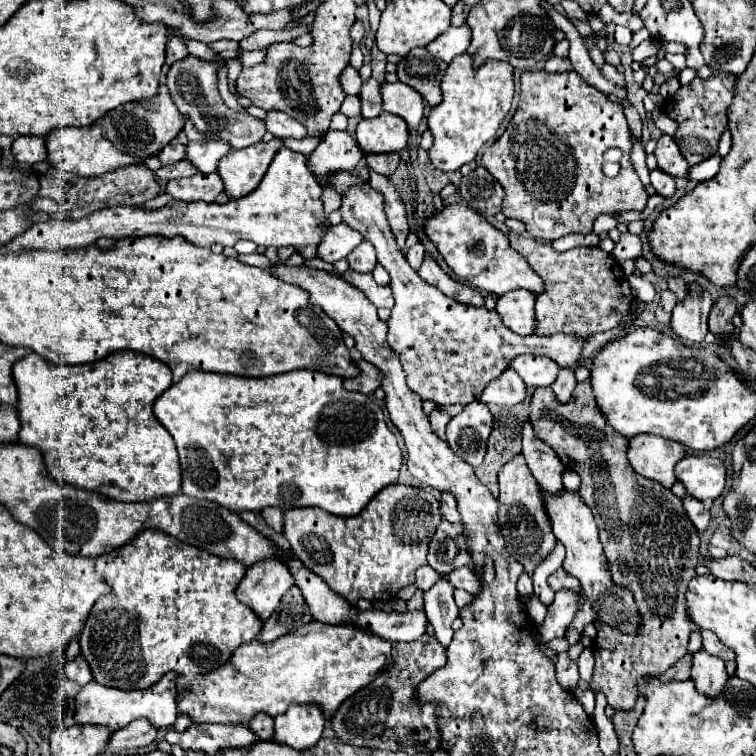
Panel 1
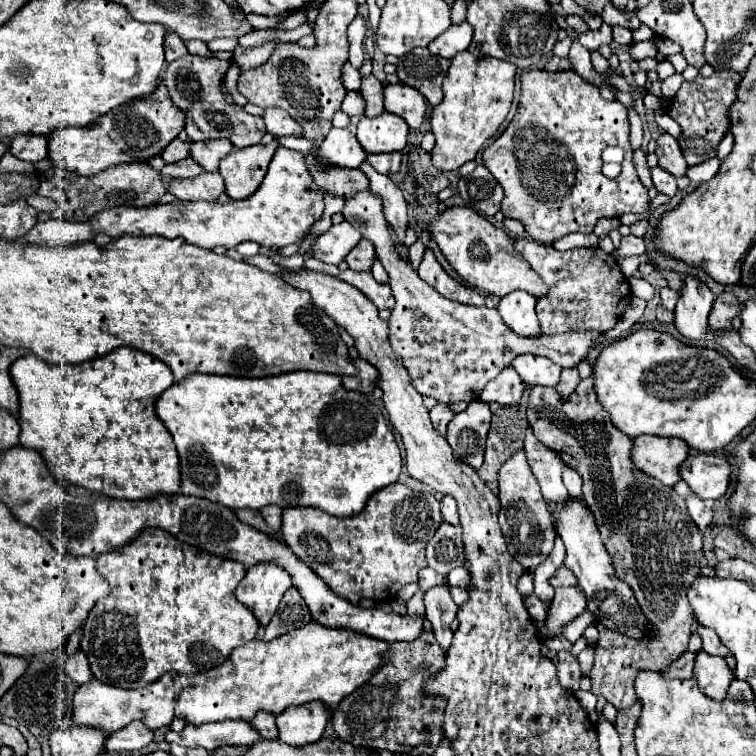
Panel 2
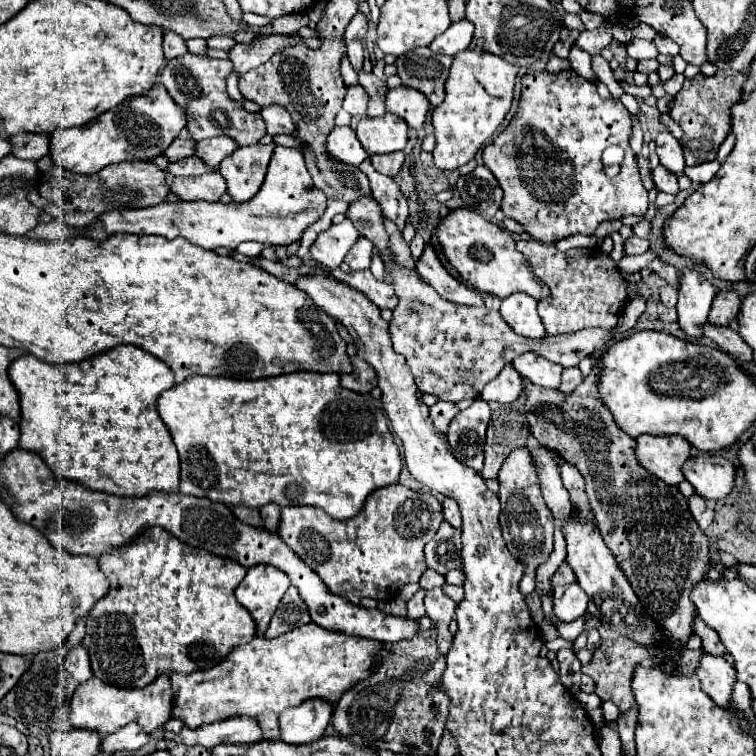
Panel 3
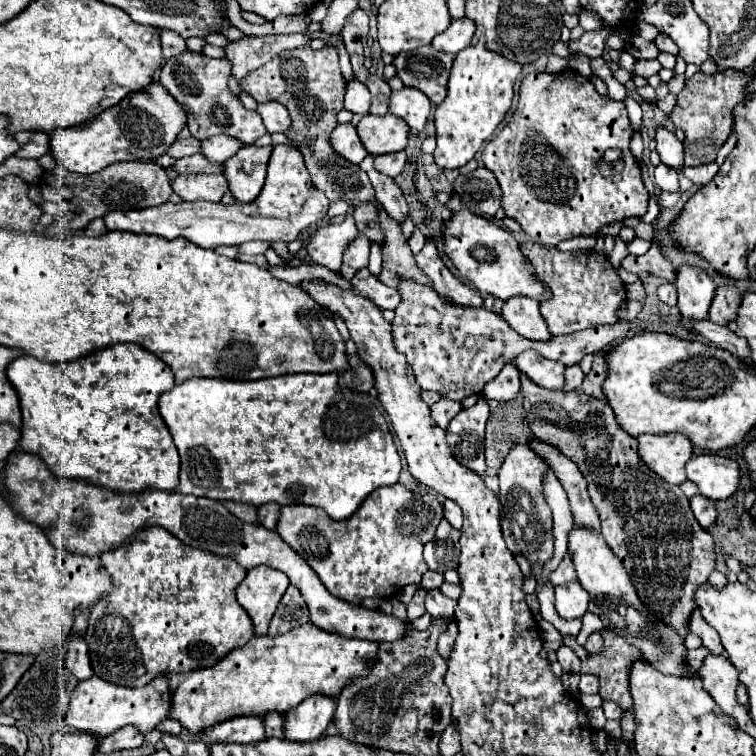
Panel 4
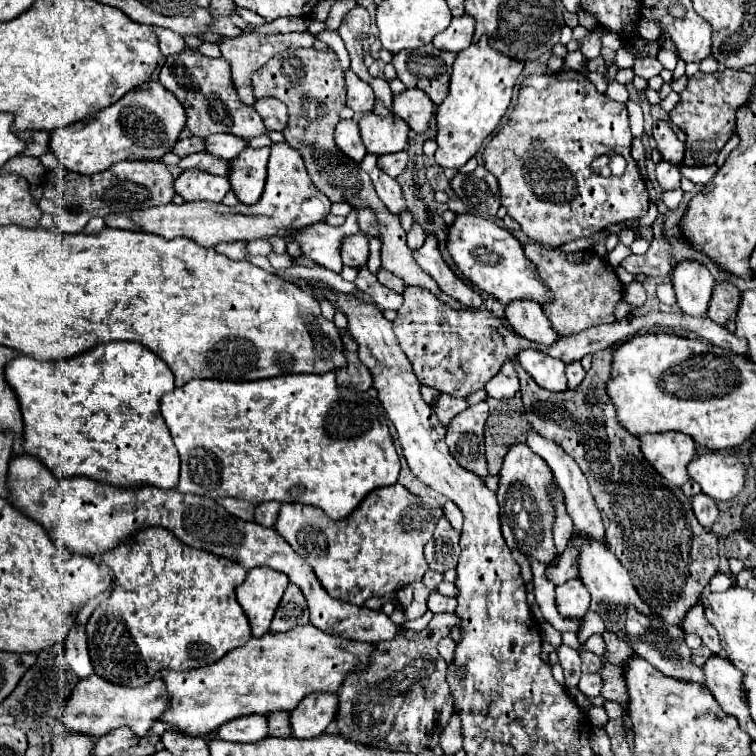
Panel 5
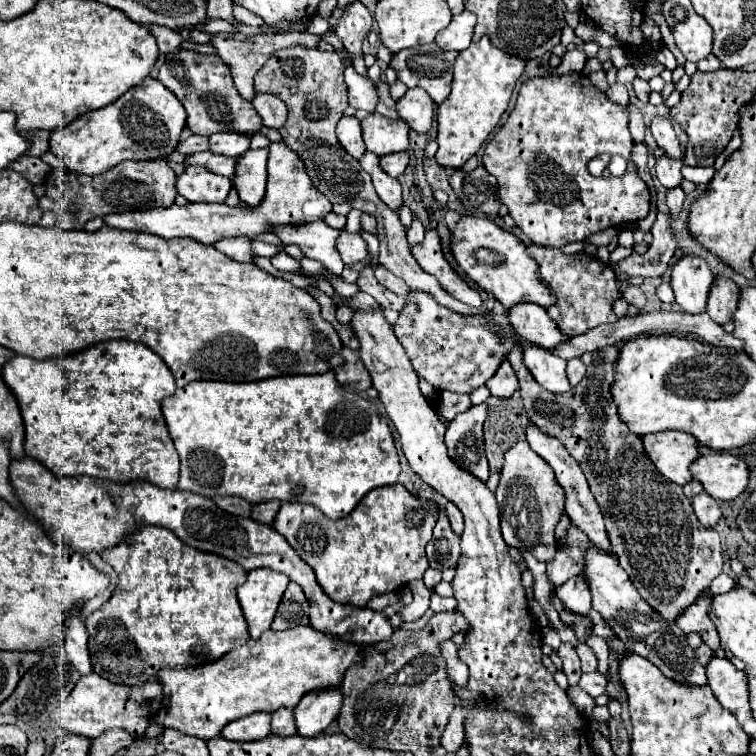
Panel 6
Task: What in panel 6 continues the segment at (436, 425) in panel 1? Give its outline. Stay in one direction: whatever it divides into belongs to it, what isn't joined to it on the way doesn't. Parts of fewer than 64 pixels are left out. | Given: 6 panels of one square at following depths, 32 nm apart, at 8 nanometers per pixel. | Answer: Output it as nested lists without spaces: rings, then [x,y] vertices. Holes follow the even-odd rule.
[[[442,392],[440,394],[440,402],[438,402],[438,416],[444,422],[450,422],[456,414],[468,410],[470,404],[470,396],[468,394],[454,394],[454,392]]]

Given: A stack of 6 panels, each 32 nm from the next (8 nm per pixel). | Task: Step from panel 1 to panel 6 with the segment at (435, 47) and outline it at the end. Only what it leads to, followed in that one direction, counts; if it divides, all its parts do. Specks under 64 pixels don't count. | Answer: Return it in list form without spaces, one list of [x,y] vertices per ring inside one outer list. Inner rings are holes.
[[[462,12],[458,16],[452,18],[452,22],[448,24],[446,30],[442,30],[434,42],[444,48],[444,50],[464,50],[470,46],[472,42],[472,34],[474,34],[474,26],[476,26],[476,16],[472,12]]]

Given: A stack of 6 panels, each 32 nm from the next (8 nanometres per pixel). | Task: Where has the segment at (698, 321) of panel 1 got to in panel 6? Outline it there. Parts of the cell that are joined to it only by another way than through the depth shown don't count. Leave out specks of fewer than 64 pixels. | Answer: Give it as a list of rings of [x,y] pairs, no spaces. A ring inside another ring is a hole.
[[[684,256],[672,266],[670,276],[680,308],[688,314],[702,314],[706,310],[710,286],[714,284],[714,274],[708,264],[696,256]]]

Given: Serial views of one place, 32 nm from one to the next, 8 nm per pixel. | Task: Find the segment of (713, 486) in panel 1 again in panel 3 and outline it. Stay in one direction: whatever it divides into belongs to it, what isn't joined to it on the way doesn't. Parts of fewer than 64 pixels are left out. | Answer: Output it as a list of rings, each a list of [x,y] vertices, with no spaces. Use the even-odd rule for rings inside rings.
[[[698,454],[686,460],[682,472],[698,496],[718,500],[732,490],[736,468],[718,454]]]

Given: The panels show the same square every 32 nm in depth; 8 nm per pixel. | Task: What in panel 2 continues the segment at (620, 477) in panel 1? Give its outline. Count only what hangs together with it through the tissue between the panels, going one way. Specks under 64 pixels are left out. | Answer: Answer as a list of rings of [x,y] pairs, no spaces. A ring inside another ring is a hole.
[[[592,376],[582,380],[574,394],[562,402],[554,388],[530,388],[530,402],[528,402],[528,422],[534,436],[546,444],[550,450],[558,452],[562,462],[574,468],[582,476],[582,494],[584,502],[588,504],[590,512],[596,518],[602,542],[606,544],[606,552],[614,558],[614,570],[626,584],[632,588],[638,606],[642,608],[650,630],[644,638],[630,638],[620,632],[600,632],[598,648],[594,648],[594,668],[590,672],[592,692],[602,694],[616,710],[630,708],[636,702],[634,680],[638,672],[652,670],[664,672],[674,660],[678,660],[688,646],[688,638],[694,626],[694,614],[690,610],[686,592],[690,584],[700,576],[698,562],[704,558],[702,554],[702,534],[694,526],[692,518],[688,516],[684,498],[680,498],[672,488],[666,488],[662,482],[638,472],[630,460],[632,440],[616,430],[606,414],[606,410],[596,400],[596,392],[592,386]]]

